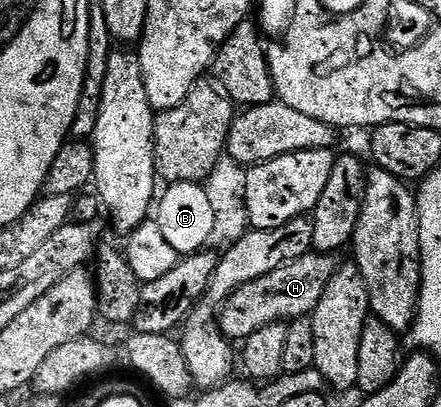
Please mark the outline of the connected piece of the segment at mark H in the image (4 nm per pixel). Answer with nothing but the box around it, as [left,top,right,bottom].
[217,251,340,342]

